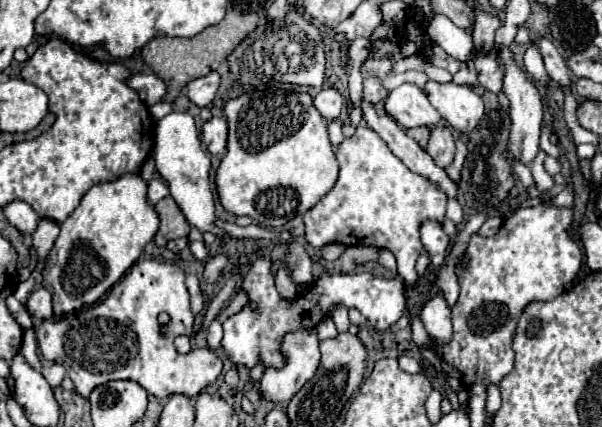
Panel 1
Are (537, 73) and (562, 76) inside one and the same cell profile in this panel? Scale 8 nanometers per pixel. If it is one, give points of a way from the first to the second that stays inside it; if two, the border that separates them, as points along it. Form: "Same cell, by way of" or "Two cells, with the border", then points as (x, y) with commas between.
Two cells, with the border (535, 40), (537, 43), (537, 47), (541, 50), (541, 57), (544, 59), (545, 69), (548, 71), (549, 76)

